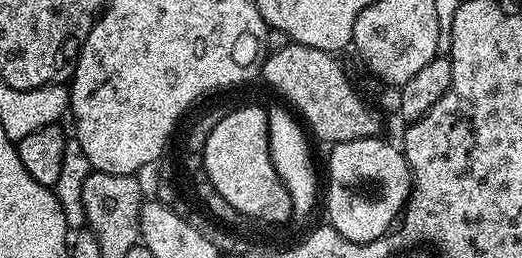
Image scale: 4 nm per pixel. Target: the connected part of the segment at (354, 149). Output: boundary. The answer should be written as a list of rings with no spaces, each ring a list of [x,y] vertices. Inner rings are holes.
[[[382,136],[362,137],[352,141],[332,144],[331,158],[327,161],[327,217],[330,228],[335,229],[350,241],[376,241],[396,224],[402,214],[411,188],[411,168],[403,158],[398,144],[390,145]]]

